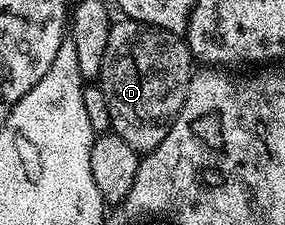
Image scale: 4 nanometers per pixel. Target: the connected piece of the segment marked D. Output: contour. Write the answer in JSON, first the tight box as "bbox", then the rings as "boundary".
{"bbox":[99,18,195,154],"boundary":[[[128,18],[118,21],[107,34],[107,50],[103,54],[99,87],[107,98],[107,110],[111,110],[110,129],[137,153],[148,154],[161,145],[163,138],[167,138],[183,102],[189,97],[189,84],[195,75],[195,61],[188,43],[178,33]]]}

